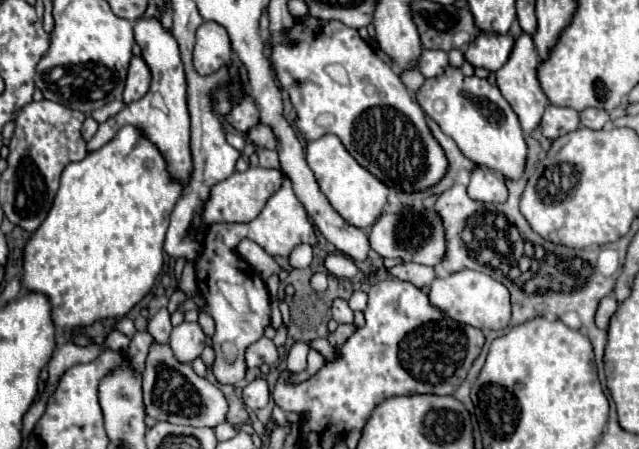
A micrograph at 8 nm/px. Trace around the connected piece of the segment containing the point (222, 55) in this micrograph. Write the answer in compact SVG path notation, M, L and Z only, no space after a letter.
M204 22L196 32L194 66L198 74L214 74L232 58L230 40L226 30L216 22Z

